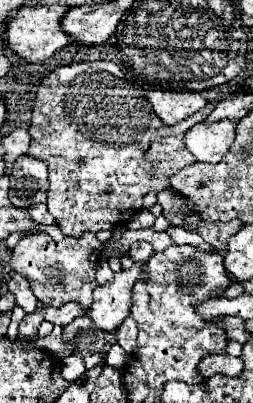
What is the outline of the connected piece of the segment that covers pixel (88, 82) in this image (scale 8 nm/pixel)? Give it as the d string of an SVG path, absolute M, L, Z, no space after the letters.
M78 62L60 66L50 72L42 84L38 86L30 122L30 156L48 162L48 212L56 218L64 236L80 238L84 232L100 232L112 230L116 224L126 224L128 218L142 210L142 198L148 192L160 192L168 188L168 180L184 166L194 164L194 156L184 146L184 134L216 108L222 100L214 100L206 104L200 112L182 120L180 124L168 126L162 124L160 118L152 112L152 104L146 102L148 84L132 78L128 70L114 62Z

